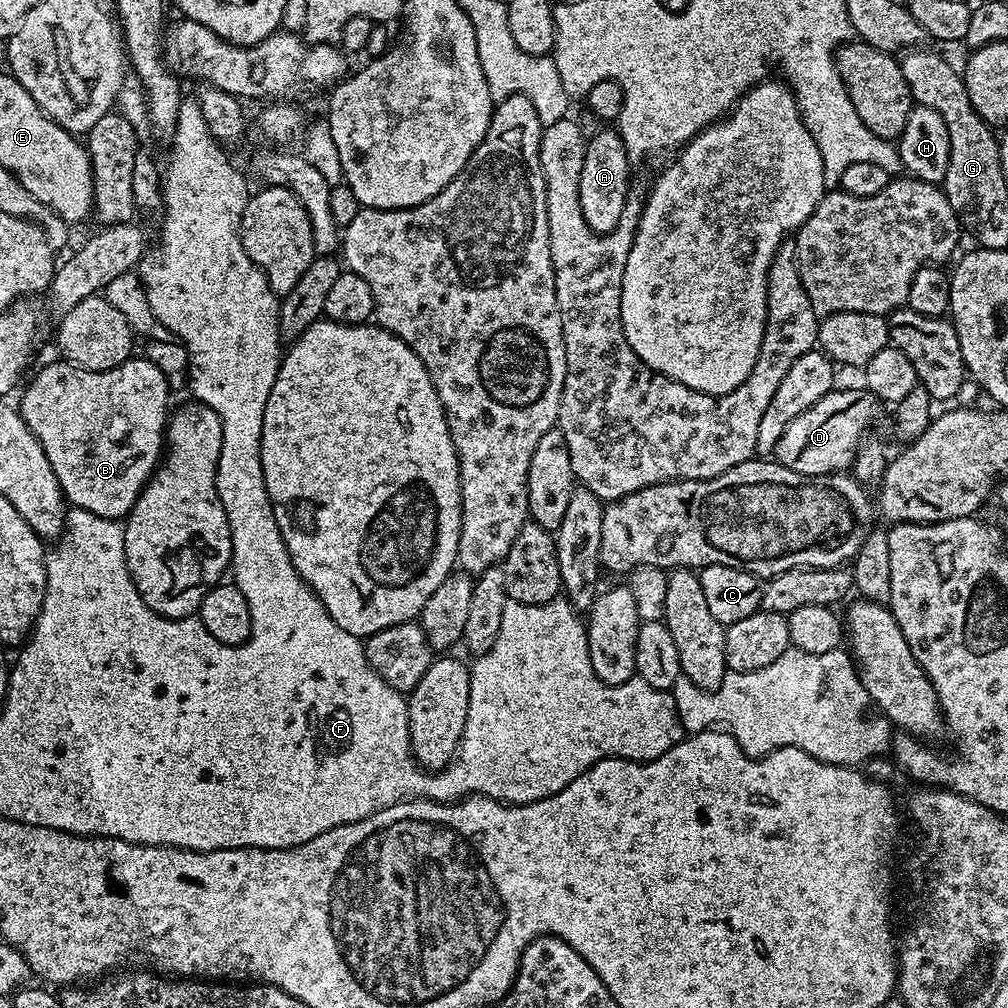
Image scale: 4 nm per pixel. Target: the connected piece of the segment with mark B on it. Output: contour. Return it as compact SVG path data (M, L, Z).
M130 358L124 364L119 364L116 368L111 368L105 372L87 372L85 368L77 368L75 364L59 362L60 364L48 364L32 380L32 385L24 392L24 397L18 400L18 407L26 426L42 442L42 450L46 450L46 458L50 458L50 466L54 466L54 474L64 491L65 501L72 508L81 508L90 513L96 513L104 518L120 520L127 517L128 511L134 506L134 502L139 498L140 491L148 484L153 472L156 471L162 453L166 447L166 429L170 415L168 408L168 380L164 377L164 372L152 360L136 360Z

